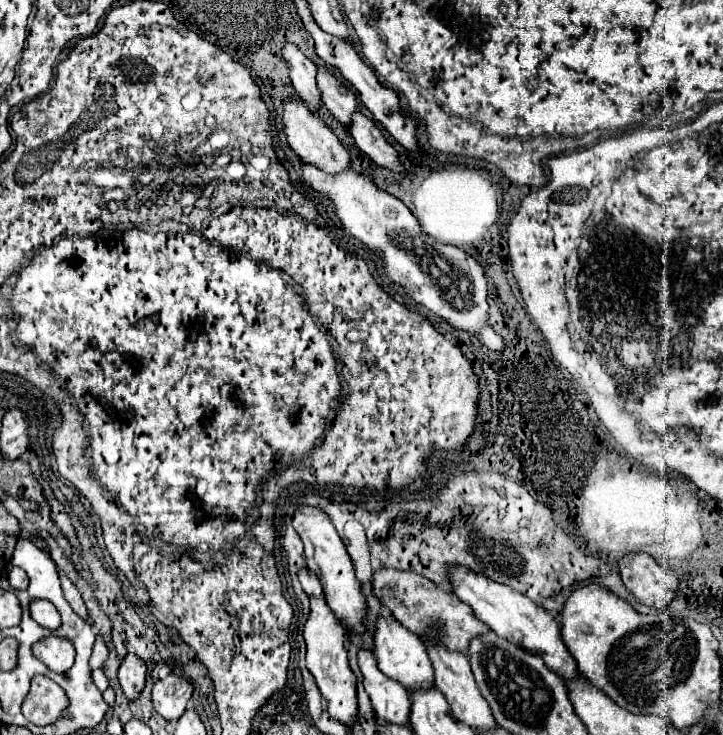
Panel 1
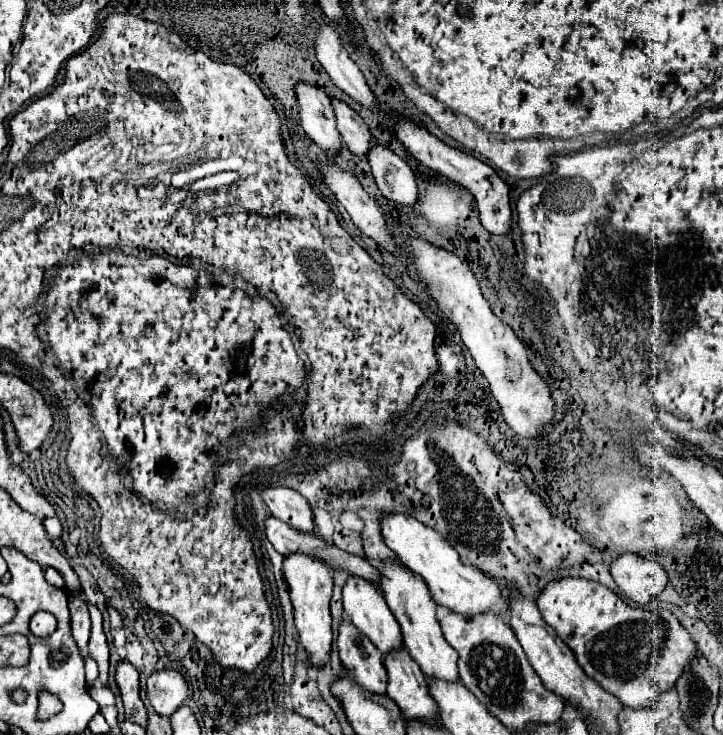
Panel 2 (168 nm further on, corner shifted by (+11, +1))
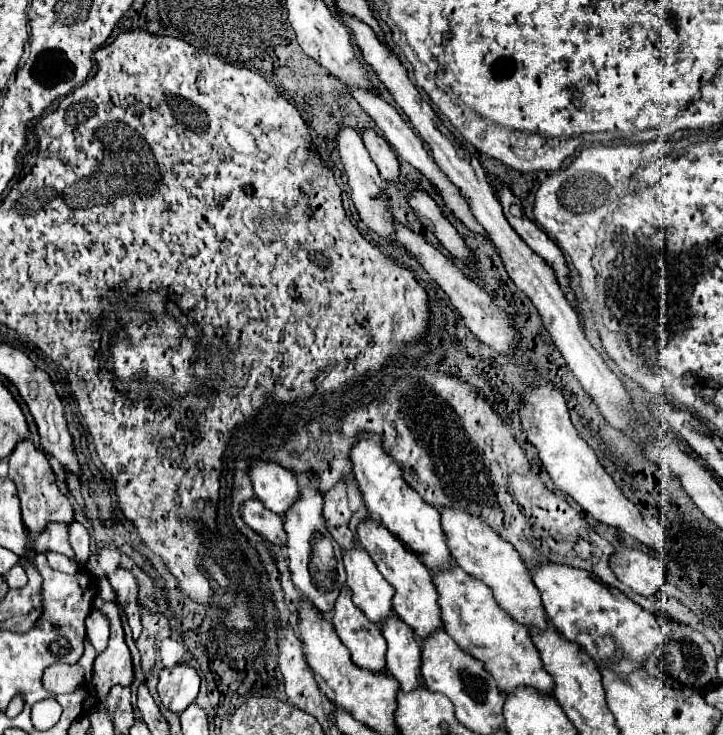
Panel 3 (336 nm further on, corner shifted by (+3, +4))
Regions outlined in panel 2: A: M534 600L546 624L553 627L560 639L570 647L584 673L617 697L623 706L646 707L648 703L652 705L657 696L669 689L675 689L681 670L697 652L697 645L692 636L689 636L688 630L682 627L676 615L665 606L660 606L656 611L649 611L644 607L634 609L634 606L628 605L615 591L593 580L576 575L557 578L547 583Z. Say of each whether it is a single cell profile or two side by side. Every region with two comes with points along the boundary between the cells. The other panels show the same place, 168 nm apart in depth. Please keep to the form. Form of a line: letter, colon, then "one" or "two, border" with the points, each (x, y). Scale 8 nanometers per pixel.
A: one

